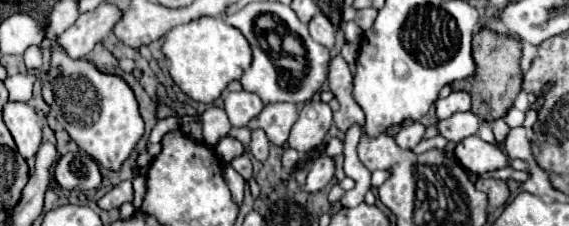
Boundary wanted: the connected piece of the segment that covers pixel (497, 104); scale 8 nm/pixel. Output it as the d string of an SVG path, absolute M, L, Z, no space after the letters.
M479 30L473 36L473 60L477 62L477 72L465 80L453 82L453 90L465 90L473 98L473 114L485 122L505 118L513 106L517 94L521 92L521 42L513 38L503 38L493 30Z

